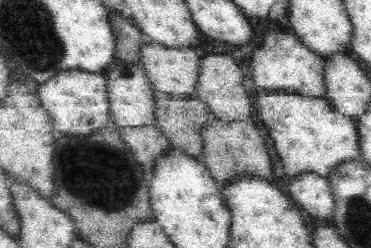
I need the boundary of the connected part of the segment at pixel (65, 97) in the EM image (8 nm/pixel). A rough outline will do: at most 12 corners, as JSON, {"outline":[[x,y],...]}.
{"outline":[[63,69],[33,86],[56,133],[109,124],[103,72]]}

